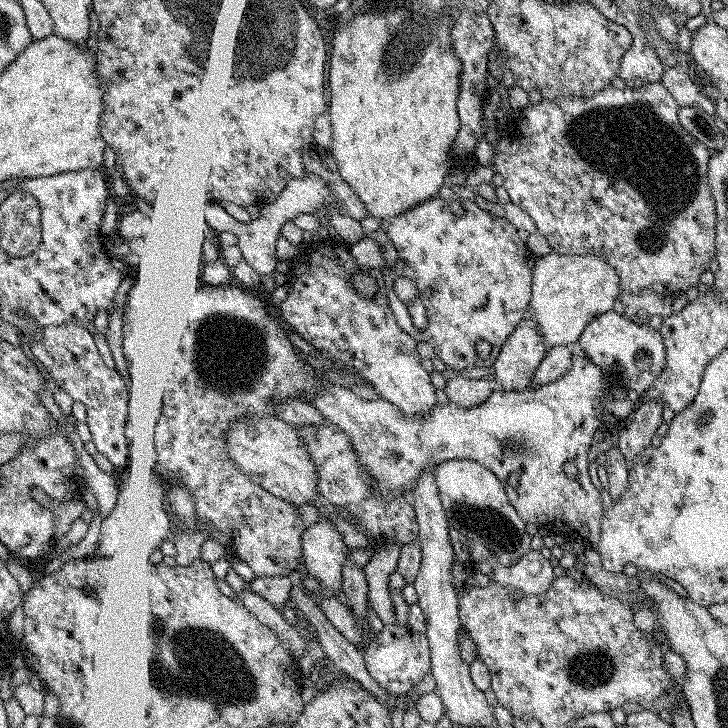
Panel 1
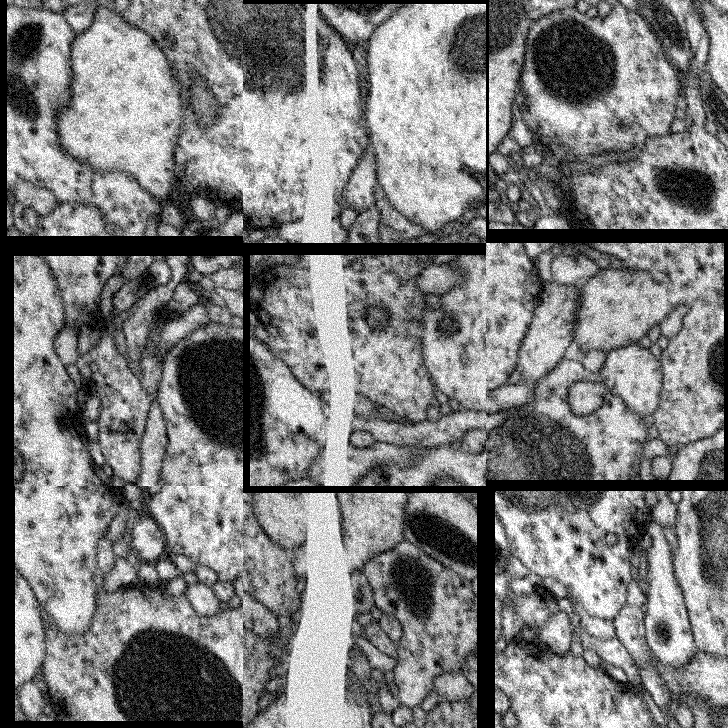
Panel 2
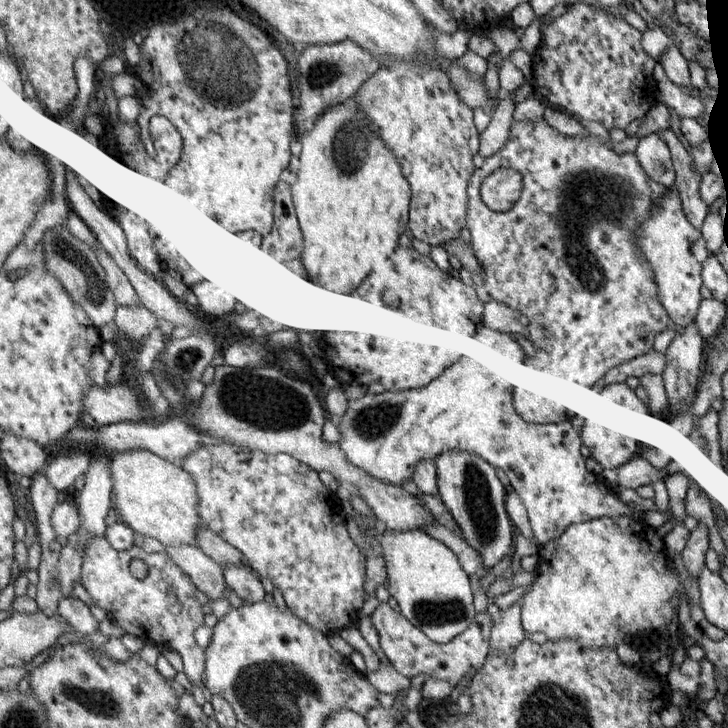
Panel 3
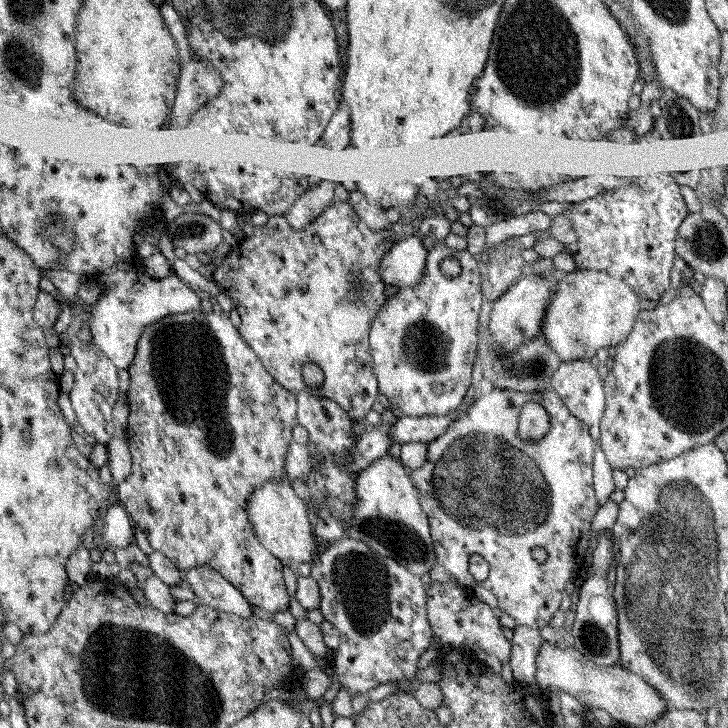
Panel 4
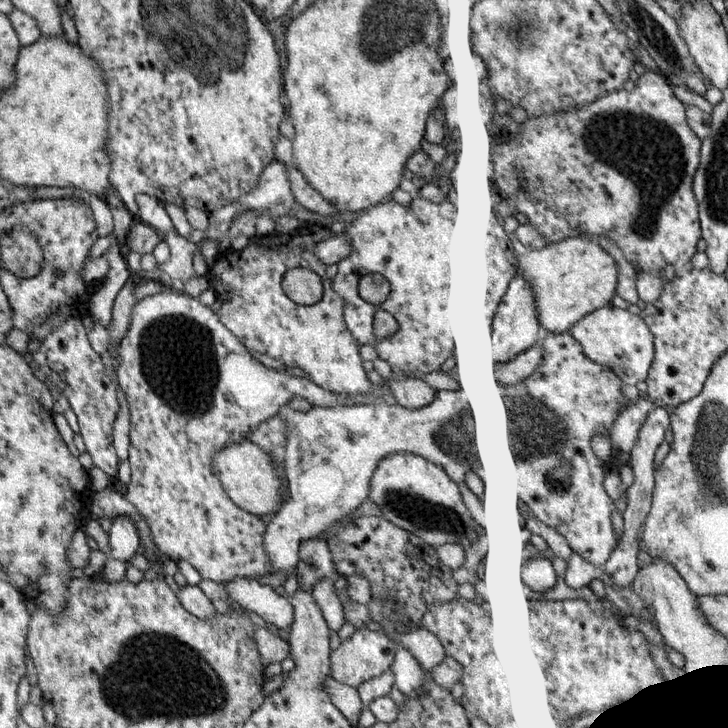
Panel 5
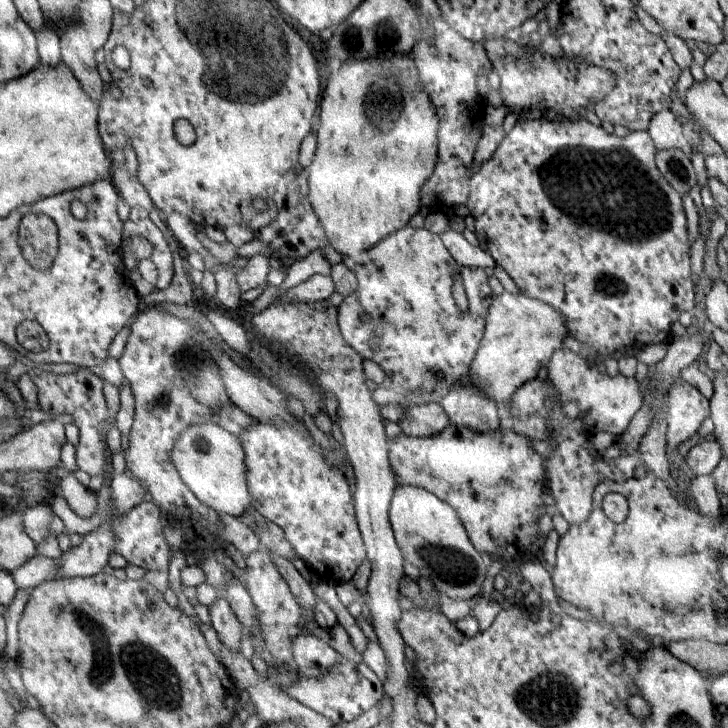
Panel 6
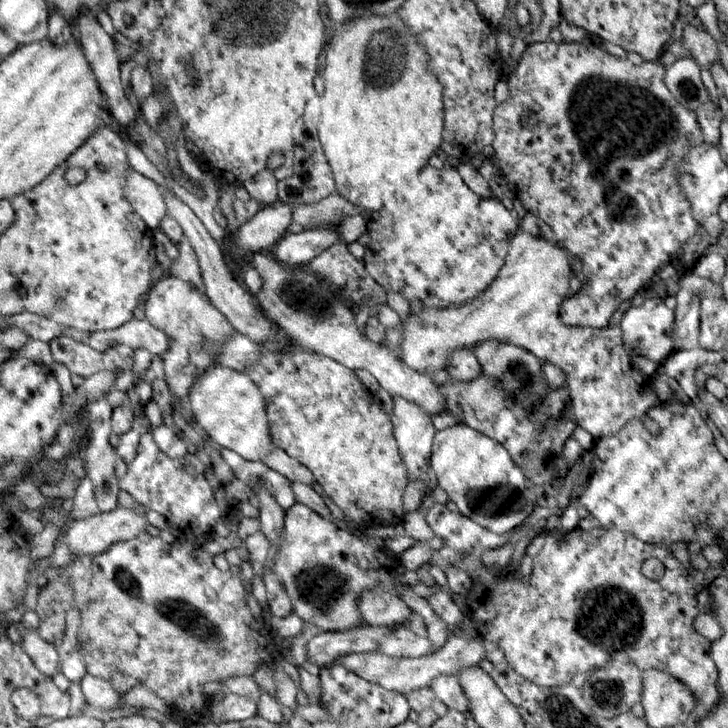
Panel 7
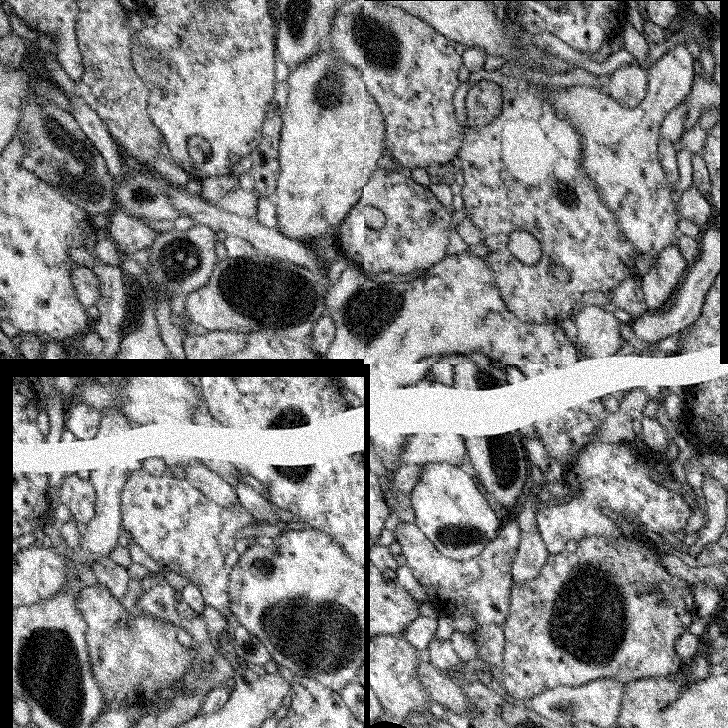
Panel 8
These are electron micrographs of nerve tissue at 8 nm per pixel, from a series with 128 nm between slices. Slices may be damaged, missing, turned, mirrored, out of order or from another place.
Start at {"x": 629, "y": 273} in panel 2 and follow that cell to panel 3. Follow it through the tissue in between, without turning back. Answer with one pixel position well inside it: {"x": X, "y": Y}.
{"x": 472, "y": 406}

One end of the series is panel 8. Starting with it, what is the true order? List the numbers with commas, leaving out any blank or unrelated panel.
8, 3, 7, 6, 1, 5, 2, 4

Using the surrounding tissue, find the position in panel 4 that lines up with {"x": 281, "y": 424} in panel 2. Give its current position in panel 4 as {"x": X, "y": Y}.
{"x": 247, "y": 410}

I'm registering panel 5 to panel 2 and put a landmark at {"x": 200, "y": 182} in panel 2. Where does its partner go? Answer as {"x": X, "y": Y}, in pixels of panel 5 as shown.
{"x": 147, "y": 179}

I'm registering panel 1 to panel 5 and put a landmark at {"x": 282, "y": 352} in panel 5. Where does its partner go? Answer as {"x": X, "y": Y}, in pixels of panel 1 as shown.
{"x": 341, "y": 348}

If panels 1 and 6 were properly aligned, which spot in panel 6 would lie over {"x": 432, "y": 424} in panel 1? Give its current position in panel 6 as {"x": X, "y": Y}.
{"x": 377, "y": 450}

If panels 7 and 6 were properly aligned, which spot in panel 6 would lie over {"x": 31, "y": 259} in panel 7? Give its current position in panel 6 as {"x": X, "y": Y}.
{"x": 7, "y": 293}

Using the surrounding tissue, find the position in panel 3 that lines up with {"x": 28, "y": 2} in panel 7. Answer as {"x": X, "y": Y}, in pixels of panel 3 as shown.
{"x": 3, "y": 65}

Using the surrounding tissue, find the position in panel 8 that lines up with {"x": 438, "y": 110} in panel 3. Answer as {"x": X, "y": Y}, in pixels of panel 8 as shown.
{"x": 414, "y": 32}

